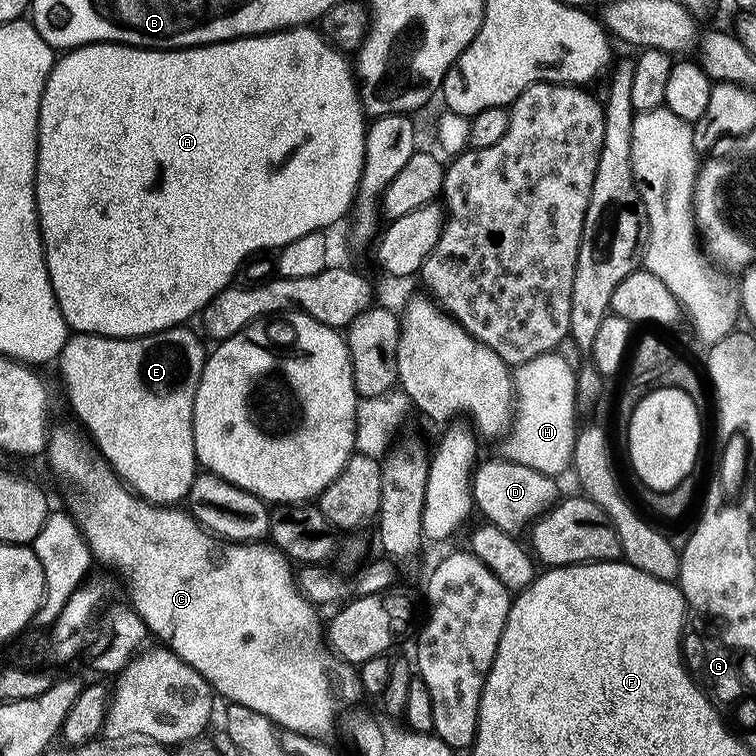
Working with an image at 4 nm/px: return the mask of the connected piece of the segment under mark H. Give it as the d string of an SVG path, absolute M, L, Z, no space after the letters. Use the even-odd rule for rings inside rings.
M547 352L532 358L515 367L513 371L514 415L512 426L503 439L501 457L518 462L530 469L538 470L548 476L561 475L561 471L569 467L572 461L573 444L578 431L578 411L576 406L576 373L575 367L560 352Z

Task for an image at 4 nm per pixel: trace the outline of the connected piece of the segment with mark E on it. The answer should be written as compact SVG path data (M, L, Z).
M188 326L167 328L149 336L98 336L94 332L78 332L69 335L58 357L68 400L77 418L84 423L83 431L90 440L92 435L91 443L96 451L136 495L161 506L187 501L190 486L198 474L192 415L206 347L190 329Z

